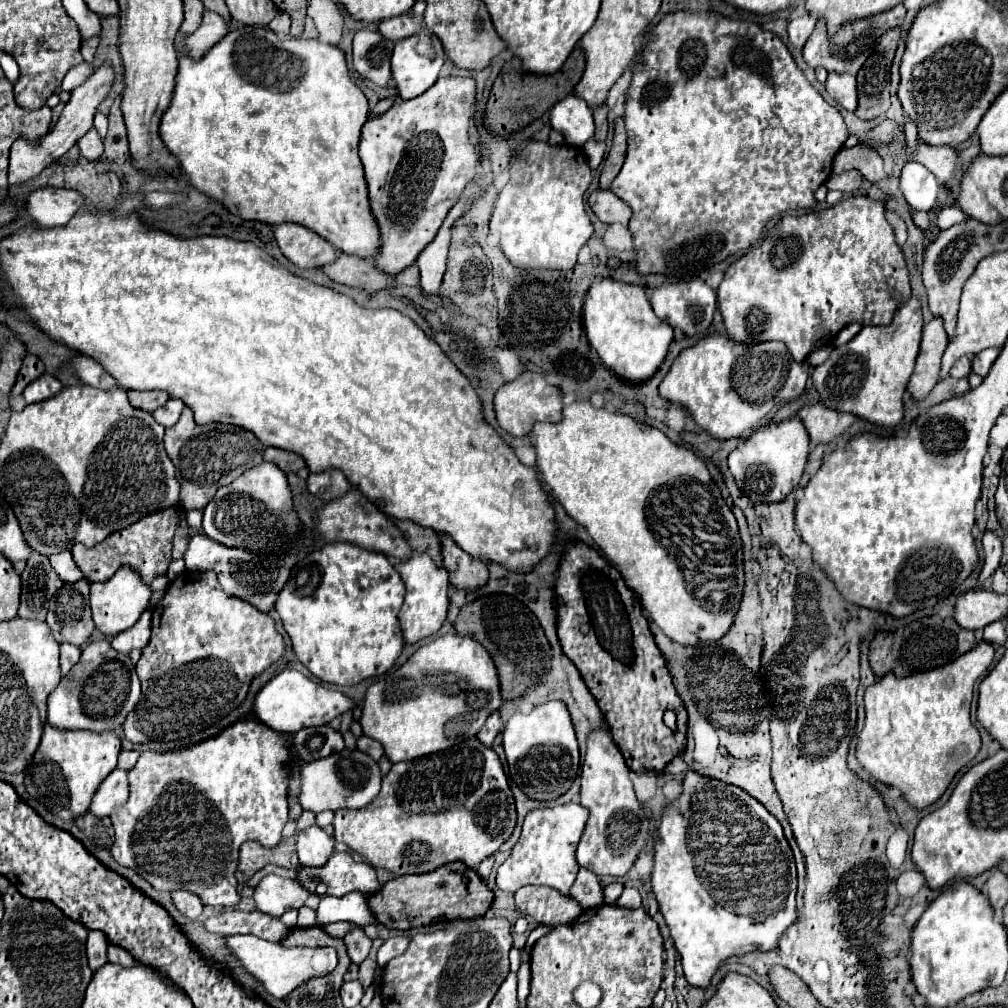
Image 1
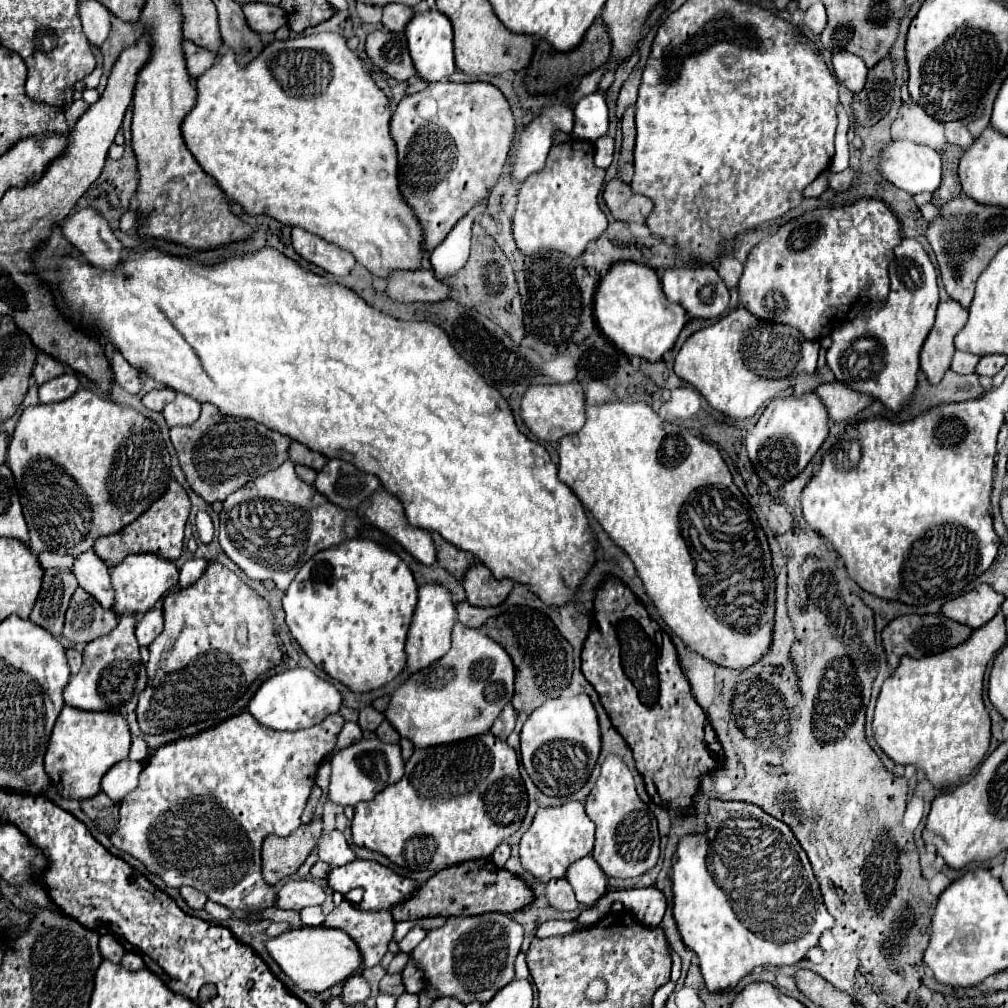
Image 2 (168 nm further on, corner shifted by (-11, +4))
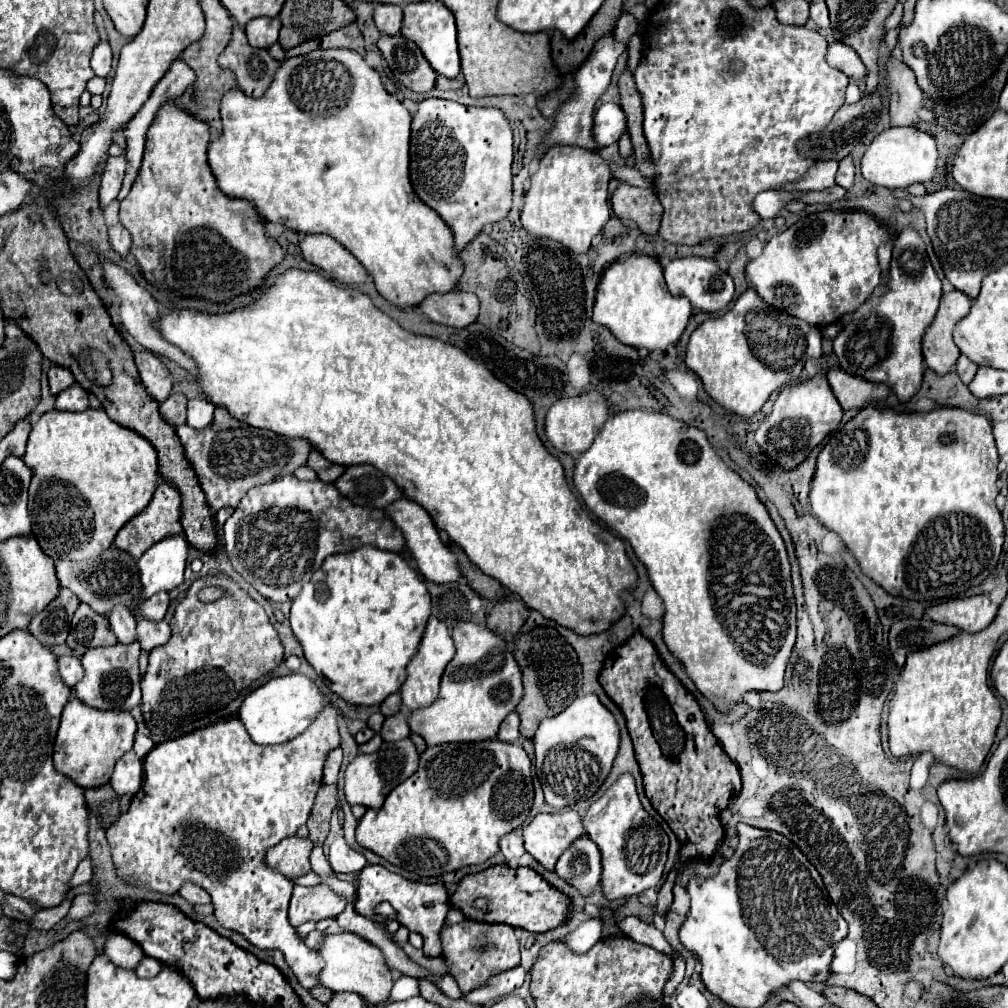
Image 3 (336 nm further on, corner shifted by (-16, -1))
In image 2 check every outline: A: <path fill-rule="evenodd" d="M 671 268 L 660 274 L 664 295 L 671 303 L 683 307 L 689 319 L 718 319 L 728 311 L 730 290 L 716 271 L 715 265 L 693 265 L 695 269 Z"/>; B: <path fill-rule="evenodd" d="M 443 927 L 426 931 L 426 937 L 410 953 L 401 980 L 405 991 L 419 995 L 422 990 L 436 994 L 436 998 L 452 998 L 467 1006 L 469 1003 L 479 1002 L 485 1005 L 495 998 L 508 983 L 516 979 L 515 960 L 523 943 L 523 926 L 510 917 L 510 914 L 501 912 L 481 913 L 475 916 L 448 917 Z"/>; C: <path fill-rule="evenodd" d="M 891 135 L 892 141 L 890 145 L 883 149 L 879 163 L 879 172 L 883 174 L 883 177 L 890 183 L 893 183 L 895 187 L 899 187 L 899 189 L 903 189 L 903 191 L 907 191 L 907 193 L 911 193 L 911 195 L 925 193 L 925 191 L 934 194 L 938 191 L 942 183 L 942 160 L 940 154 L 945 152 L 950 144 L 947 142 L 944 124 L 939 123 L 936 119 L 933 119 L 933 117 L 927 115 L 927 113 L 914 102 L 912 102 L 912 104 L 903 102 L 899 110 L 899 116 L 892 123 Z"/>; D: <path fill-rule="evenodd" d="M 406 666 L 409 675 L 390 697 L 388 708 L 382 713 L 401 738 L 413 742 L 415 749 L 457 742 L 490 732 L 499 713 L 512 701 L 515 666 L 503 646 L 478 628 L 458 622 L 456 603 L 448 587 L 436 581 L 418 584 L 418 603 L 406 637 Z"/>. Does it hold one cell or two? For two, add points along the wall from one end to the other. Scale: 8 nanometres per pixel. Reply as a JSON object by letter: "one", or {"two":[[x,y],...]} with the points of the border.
{"A":"one","B":{"two":[[412,956],[416,966],[422,972],[425,989]]},"C":{"two":[[892,140],[907,139],[928,146],[939,154]]},"D":{"two":[[457,622],[452,626],[451,645],[448,650],[426,666],[409,673]]}}

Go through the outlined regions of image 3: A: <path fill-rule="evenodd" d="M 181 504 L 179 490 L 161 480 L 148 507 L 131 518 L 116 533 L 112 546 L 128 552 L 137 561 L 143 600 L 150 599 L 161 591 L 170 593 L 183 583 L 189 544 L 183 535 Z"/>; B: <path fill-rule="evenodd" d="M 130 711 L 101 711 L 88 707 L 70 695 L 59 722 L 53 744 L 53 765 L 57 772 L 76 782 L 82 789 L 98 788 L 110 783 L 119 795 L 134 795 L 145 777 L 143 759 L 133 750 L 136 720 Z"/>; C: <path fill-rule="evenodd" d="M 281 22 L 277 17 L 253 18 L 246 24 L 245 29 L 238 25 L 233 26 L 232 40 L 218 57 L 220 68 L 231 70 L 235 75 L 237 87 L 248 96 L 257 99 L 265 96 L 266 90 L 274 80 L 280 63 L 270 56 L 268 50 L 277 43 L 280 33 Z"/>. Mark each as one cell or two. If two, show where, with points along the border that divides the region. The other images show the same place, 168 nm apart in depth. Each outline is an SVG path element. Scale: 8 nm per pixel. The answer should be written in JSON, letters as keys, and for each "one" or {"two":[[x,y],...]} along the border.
{"A":{"two":[[182,533],[169,534],[163,537],[136,560]]},"B":{"two":[[132,750],[130,749],[115,764],[109,782]]},"C":{"two":[[245,29],[245,37],[249,43],[254,47],[267,50]]}}

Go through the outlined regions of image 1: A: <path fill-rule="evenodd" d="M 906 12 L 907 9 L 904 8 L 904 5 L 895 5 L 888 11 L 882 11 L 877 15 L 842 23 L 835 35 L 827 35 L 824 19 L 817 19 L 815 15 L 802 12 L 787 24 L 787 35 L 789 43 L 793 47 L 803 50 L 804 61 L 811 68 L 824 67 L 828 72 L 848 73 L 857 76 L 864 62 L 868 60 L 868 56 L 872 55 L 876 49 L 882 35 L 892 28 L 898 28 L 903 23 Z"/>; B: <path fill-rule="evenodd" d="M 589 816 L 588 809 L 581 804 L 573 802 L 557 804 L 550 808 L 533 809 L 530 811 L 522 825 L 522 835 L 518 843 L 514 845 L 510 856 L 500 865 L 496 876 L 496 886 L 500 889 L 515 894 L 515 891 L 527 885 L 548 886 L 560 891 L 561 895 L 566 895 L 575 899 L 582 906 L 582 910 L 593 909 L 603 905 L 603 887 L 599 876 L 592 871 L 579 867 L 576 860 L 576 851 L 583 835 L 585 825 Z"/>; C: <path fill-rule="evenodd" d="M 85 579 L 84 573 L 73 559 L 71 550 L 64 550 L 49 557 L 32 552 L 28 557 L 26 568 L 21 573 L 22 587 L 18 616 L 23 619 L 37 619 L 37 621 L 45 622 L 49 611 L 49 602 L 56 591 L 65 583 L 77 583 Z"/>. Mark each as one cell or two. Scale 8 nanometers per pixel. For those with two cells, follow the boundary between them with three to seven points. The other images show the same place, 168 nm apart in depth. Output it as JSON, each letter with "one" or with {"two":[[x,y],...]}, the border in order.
{"A":{"two":[[818,19],[807,37],[802,47],[803,49]]},"B":{"two":[[580,868],[571,883],[568,891],[569,895]]},"C":{"two":[[49,557],[48,561],[51,568],[64,583]]}}

